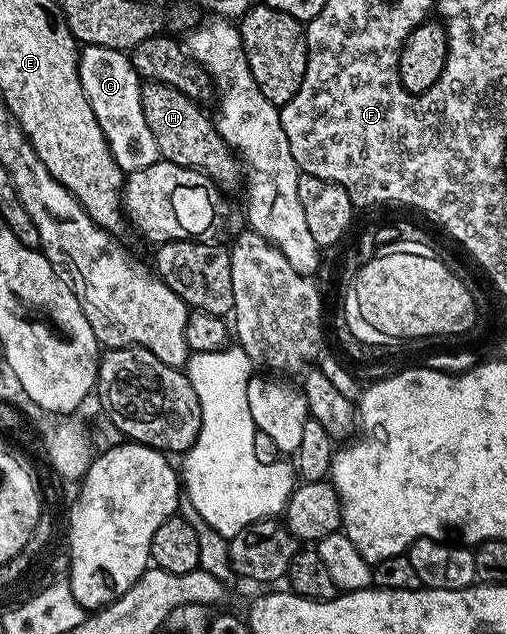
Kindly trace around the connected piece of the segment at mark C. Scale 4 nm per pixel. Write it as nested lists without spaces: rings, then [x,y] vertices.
[[[84,46],[80,51],[80,83],[82,92],[86,92],[86,100],[90,100],[90,108],[94,108],[94,116],[102,128],[102,132],[108,141],[110,152],[121,170],[131,172],[141,170],[150,164],[161,161],[158,144],[154,135],[146,124],[142,114],[142,103],[139,100],[141,77],[132,66],[131,57],[123,50],[114,48],[102,48],[101,46]]]

